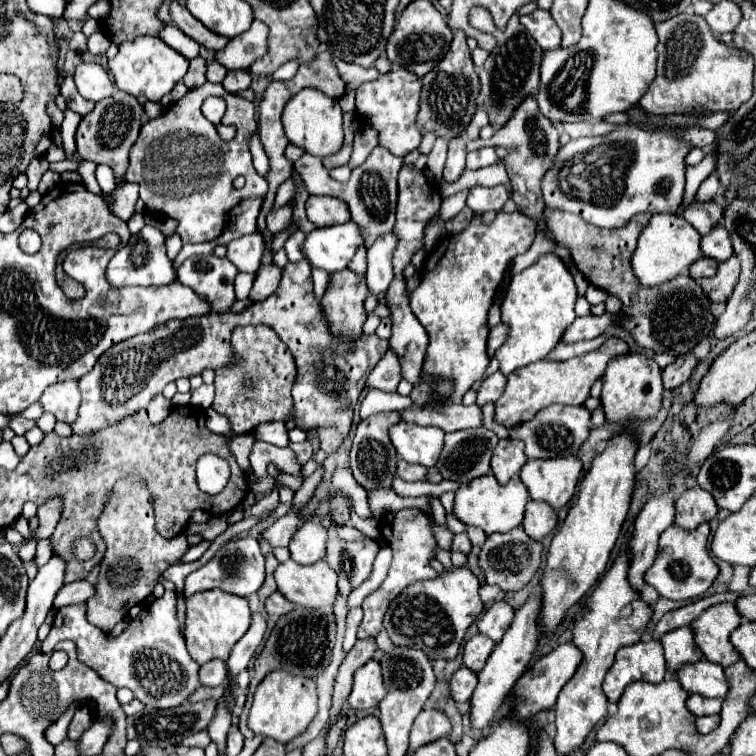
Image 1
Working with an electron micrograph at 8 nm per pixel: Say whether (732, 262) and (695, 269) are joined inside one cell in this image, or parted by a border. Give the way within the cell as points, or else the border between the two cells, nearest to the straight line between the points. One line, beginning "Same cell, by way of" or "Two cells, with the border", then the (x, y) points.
Two cells, with the border (699, 281), (701, 279), (708, 279), (709, 277), (715, 276), (717, 272), (718, 263)

